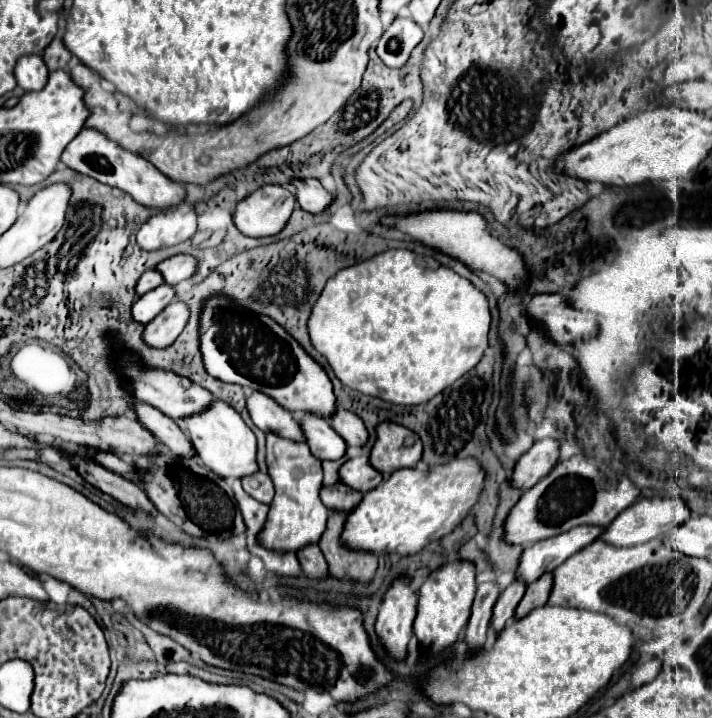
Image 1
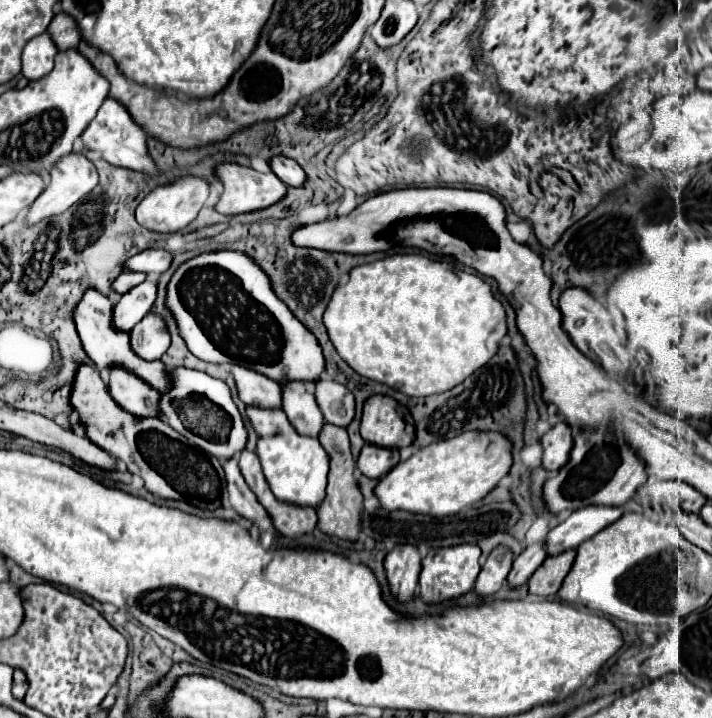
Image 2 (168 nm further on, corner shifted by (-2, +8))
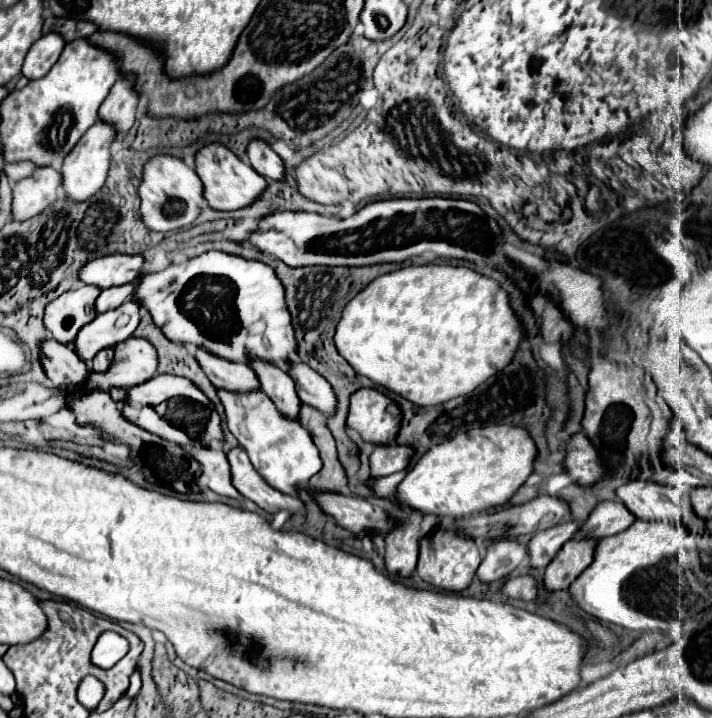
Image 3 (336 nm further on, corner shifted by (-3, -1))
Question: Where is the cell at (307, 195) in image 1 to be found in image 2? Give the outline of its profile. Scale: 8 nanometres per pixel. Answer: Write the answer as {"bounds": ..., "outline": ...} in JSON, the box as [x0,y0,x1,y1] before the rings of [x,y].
{"bounds":[270,156,306,188],"outline":[[[276,156],[276,158],[272,158],[270,168],[272,168],[272,172],[274,172],[286,186],[300,188],[300,186],[304,186],[304,182],[306,182],[306,174],[304,174],[302,166],[300,166],[298,162],[290,160],[290,158]]]}

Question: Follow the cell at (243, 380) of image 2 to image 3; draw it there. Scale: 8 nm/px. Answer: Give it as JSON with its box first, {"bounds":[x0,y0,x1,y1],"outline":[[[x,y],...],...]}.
{"bounds":[195,349,259,391],"outline":[[[197,349],[195,359],[197,359],[199,367],[203,369],[203,373],[211,379],[211,383],[215,387],[231,389],[231,391],[259,389],[257,375],[247,365],[223,361],[221,357],[215,357],[213,353],[207,353],[205,349]]]}

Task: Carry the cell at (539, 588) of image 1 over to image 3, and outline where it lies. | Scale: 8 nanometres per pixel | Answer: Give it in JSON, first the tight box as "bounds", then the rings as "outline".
{"bounds":[545,539,597,591],"outline":[[[571,539],[545,569],[545,587],[549,591],[567,589],[585,567],[591,565],[597,539]]]}

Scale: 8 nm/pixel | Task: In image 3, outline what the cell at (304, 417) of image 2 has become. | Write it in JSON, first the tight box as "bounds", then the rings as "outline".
{"bounds":[249,361,299,419],"outline":[[[255,361],[255,365],[249,365],[255,375],[259,377],[261,389],[271,397],[271,401],[277,405],[281,413],[287,417],[297,419],[299,413],[299,397],[295,393],[295,383],[279,365],[267,365],[267,361]]]}

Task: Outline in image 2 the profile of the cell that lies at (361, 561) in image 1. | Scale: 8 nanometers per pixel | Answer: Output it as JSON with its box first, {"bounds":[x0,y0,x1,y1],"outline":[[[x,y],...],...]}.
{"bounds":[318,424,364,542],"outline":[[[324,424],[320,436],[318,436],[322,448],[330,456],[330,474],[328,474],[328,486],[326,486],[326,498],[318,506],[318,528],[324,534],[348,540],[348,542],[358,542],[360,532],[362,532],[362,512],[364,512],[364,496],[356,484],[354,478],[354,456],[350,452],[350,440],[346,428],[338,428],[332,424]]]}

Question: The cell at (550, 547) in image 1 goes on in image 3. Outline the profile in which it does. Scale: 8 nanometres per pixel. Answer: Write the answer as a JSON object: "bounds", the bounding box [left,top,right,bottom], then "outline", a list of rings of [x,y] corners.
{"bounds":[577,501,635,539],"outline":[[[603,501],[591,511],[587,521],[579,529],[577,537],[603,539],[603,537],[621,533],[633,521],[635,521],[635,515],[621,501]]]}

